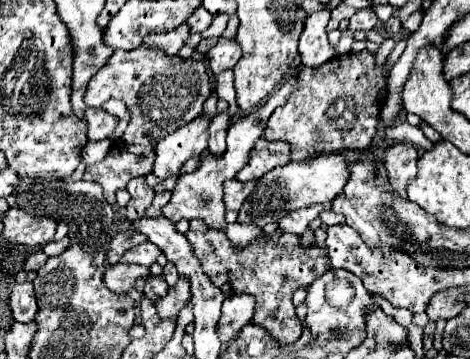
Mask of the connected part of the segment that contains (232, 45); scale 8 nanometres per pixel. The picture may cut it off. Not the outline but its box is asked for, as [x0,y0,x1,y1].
[207,38,241,74]

